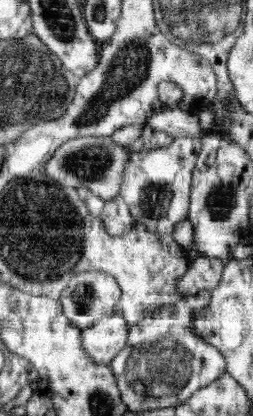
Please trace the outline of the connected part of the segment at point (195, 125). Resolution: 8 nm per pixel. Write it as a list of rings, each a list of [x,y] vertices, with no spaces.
[[[163,104],[162,110],[151,114],[151,117],[143,122],[143,126],[149,126],[154,131],[166,132],[175,139],[179,137],[201,139],[203,128],[199,122],[199,116],[195,116],[195,111],[187,112],[181,108]]]

